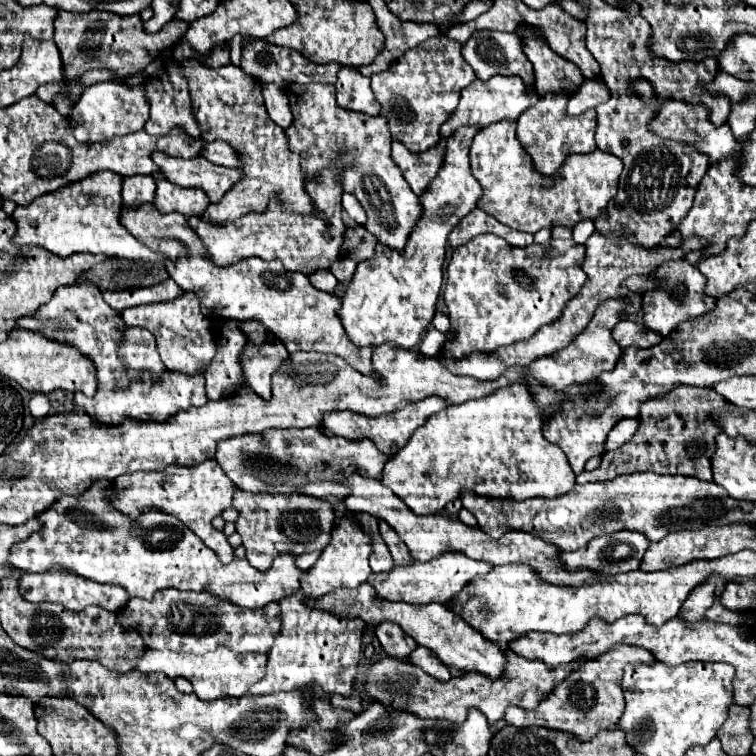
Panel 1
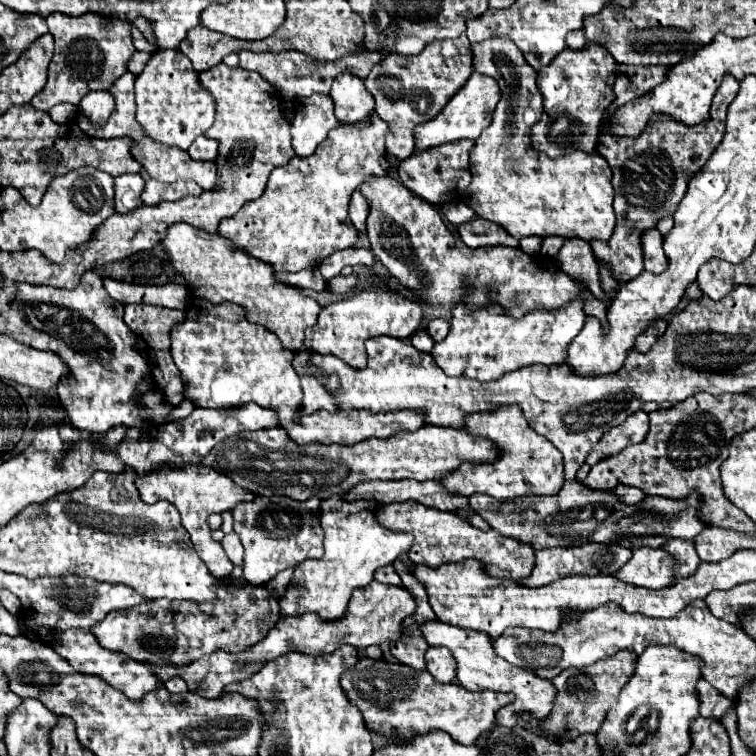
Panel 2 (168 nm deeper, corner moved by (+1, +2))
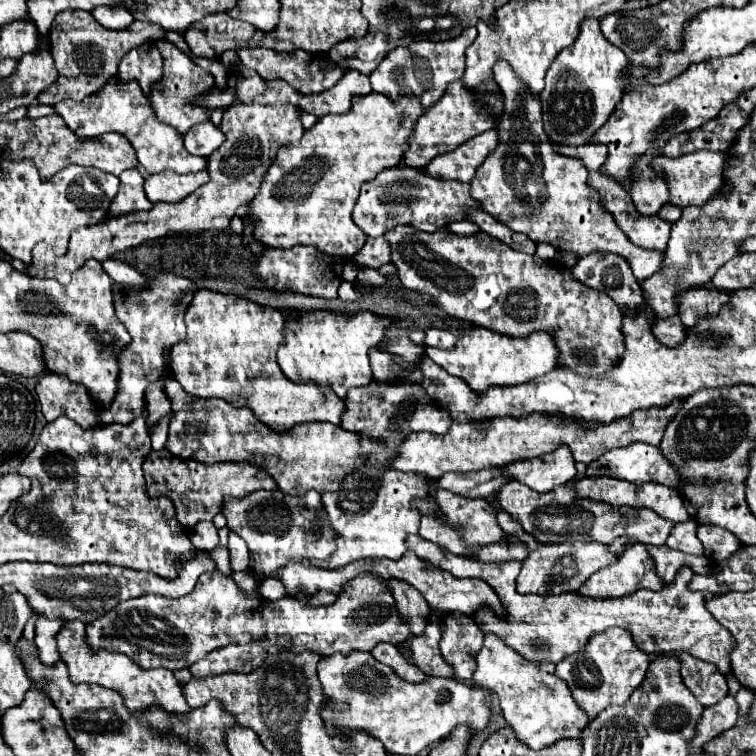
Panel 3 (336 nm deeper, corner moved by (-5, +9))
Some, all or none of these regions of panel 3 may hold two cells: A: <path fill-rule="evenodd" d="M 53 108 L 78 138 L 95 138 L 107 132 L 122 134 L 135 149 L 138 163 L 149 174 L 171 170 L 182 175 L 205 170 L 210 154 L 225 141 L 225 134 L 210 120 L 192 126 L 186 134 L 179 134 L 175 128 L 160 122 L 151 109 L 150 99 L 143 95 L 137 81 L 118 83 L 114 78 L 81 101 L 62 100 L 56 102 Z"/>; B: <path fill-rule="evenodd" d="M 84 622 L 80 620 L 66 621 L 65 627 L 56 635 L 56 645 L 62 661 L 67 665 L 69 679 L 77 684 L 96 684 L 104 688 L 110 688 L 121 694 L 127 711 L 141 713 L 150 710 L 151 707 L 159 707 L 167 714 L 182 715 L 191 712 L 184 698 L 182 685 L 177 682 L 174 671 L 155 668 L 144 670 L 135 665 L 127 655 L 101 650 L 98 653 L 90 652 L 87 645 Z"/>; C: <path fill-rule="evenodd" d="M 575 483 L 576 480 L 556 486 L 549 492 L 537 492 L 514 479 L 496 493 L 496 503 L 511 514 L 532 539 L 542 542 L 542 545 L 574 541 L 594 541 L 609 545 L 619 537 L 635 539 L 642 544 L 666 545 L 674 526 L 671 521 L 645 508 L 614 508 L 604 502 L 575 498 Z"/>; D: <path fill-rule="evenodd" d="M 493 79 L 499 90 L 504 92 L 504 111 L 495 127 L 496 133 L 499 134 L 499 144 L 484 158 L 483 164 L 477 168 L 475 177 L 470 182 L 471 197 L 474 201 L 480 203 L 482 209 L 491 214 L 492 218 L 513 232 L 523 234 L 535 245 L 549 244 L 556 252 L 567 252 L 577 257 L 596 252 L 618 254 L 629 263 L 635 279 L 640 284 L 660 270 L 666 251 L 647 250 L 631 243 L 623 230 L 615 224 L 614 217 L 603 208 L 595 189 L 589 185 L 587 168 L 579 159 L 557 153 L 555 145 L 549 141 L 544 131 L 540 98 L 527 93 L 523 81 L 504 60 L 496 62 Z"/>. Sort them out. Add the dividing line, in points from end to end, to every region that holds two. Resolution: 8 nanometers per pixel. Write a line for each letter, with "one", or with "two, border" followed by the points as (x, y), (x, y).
A: two, border (182, 134), (182, 146), (189, 153), (207, 159)
B: one
C: one
D: one

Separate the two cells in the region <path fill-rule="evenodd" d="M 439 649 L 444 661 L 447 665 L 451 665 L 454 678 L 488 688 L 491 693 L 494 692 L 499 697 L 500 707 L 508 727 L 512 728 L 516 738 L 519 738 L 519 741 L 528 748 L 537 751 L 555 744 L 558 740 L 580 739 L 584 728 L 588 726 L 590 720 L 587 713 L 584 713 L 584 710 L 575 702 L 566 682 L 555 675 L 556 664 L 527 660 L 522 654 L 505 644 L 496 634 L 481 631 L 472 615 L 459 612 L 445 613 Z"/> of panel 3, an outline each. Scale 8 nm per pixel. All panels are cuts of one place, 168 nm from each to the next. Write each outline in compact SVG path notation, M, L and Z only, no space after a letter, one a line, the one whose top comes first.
M459 612L445 613L445 622L442 625L442 638L439 649L447 665L451 665L454 678L472 682L472 675L476 672L476 654L483 647L485 631L481 631L478 623L472 615L460 614Z
M485 633L483 647L476 654L476 672L472 675L475 686L488 688L501 702L508 727L528 748L542 750L558 740L580 739L589 717L578 706L566 682L555 675L556 664L531 661L510 648L496 634Z

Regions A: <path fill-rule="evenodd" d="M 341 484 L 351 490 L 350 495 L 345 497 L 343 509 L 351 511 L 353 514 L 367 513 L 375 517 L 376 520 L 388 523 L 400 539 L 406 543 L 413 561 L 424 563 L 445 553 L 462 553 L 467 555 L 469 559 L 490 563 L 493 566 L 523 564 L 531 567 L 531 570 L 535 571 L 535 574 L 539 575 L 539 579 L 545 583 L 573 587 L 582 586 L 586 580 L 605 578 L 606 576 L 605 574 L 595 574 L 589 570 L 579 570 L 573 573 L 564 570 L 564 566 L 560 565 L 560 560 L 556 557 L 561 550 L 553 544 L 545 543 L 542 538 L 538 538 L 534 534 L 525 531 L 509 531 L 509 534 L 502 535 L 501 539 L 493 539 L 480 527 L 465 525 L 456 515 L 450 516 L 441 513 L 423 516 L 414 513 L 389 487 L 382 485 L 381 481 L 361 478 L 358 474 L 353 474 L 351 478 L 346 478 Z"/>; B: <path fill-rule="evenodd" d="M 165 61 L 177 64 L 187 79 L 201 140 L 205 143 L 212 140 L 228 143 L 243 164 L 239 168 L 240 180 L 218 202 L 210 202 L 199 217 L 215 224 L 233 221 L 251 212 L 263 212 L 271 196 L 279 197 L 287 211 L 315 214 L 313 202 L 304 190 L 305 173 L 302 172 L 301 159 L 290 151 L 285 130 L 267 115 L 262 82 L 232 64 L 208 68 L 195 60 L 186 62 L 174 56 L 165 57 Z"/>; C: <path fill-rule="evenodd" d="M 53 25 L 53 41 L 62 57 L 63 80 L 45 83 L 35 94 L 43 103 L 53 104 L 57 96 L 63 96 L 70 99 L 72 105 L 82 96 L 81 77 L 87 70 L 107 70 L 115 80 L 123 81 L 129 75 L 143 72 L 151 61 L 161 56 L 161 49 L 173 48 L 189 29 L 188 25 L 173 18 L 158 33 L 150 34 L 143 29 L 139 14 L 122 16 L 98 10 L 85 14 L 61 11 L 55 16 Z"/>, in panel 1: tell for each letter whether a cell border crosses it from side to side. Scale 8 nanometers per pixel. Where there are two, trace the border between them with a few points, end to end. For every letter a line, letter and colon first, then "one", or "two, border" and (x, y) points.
A: one
B: one
C: one

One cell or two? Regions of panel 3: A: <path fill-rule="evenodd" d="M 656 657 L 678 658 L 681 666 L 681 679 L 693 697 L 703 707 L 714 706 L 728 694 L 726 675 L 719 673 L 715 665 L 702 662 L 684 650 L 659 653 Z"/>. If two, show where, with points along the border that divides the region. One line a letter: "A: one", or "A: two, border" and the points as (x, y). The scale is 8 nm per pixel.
A: one

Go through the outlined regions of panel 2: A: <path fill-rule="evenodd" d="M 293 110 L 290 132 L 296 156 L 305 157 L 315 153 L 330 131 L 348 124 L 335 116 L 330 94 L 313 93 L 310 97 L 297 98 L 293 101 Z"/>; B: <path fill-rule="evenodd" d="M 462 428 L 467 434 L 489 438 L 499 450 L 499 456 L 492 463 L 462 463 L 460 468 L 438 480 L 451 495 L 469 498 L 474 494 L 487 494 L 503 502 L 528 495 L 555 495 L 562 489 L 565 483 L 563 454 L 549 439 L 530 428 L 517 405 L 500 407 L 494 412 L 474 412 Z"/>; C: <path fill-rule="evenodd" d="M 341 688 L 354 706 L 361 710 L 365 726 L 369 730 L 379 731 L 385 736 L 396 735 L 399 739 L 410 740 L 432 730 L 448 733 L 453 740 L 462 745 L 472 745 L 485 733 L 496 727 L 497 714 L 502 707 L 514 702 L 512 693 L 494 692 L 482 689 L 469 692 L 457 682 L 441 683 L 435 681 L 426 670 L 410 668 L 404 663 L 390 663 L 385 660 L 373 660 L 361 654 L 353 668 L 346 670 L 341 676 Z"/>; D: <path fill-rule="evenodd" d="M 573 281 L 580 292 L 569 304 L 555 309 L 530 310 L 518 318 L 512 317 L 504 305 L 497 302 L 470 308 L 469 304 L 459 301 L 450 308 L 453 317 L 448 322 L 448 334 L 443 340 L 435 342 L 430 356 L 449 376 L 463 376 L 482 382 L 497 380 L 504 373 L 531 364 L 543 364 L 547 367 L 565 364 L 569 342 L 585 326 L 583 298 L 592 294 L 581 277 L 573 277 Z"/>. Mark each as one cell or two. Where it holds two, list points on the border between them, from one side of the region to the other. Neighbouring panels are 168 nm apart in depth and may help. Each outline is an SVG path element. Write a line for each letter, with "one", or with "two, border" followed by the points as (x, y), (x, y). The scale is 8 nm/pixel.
A: one
B: one
C: one
D: one

